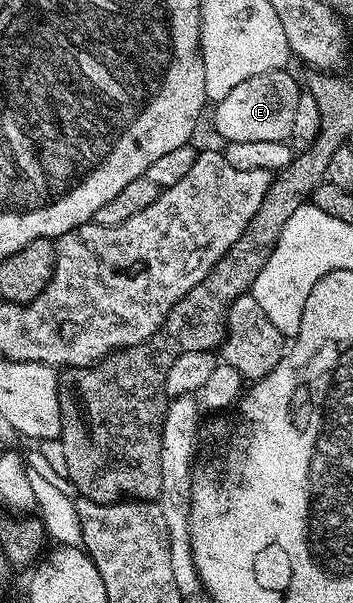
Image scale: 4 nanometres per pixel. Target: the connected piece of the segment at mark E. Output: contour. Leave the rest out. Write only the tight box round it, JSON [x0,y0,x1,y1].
[211,71,301,142]

